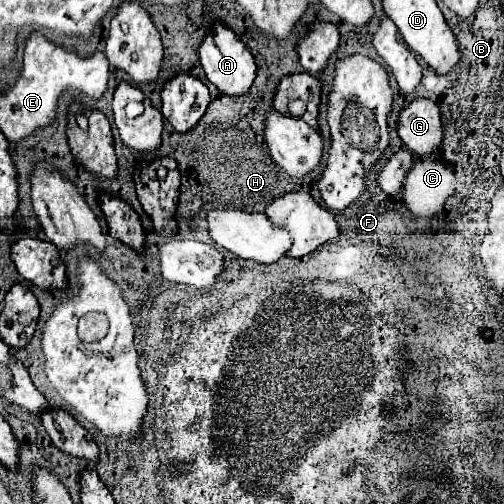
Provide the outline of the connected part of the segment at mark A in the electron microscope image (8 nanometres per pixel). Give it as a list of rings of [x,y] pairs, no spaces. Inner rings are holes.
[[[215,22],[213,30],[207,32],[207,36],[203,40],[205,42],[201,42],[201,46],[199,46],[199,62],[201,62],[209,82],[213,82],[223,94],[229,94],[229,96],[245,94],[245,90],[249,90],[249,86],[253,84],[253,78],[257,72],[257,66],[253,62],[251,52],[247,50],[247,46],[223,22]]]

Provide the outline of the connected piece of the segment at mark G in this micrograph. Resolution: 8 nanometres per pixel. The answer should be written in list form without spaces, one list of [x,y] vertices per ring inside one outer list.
[[[427,98],[409,102],[397,118],[397,136],[419,156],[429,156],[439,148],[443,138],[439,106]]]

